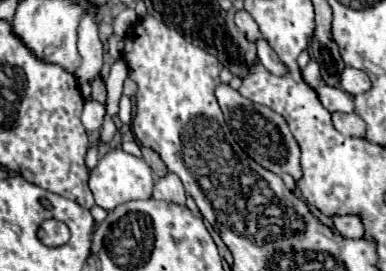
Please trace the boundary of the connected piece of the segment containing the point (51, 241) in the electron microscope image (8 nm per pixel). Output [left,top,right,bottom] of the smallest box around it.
[38,220,70,246]

